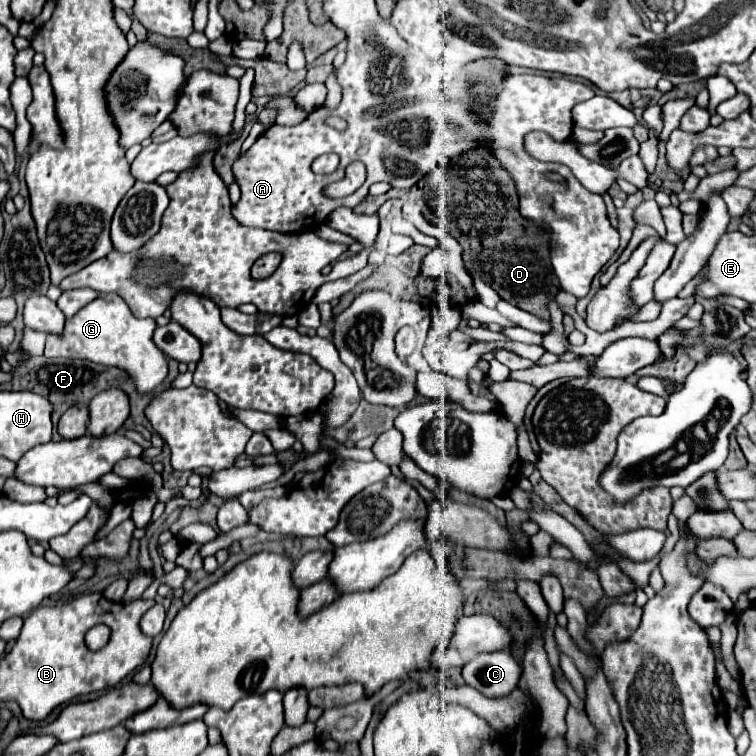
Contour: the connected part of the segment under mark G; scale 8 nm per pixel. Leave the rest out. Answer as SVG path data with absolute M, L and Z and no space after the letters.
M116 293L98 295L94 301L84 305L84 309L66 319L64 331L60 335L54 333L46 335L44 357L70 357L70 359L86 357L102 365L116 365L128 371L138 391L150 393L166 379L168 373L166 359L152 341L154 329L156 321L134 317L128 303L120 295Z

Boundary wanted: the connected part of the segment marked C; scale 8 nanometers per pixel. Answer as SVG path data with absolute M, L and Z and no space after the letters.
M508 651L478 653L462 669L466 685L478 689L486 697L504 697L516 689L520 665Z

